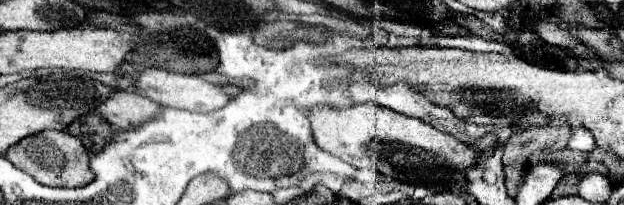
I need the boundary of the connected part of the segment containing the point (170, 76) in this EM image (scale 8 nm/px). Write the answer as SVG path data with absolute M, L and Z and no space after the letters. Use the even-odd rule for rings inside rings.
M144 69L140 73L140 79L136 83L140 93L150 97L152 101L164 105L164 107L176 107L176 109L186 109L186 111L198 111L198 113L210 113L218 111L224 105L230 103L230 95L222 91L222 87L204 81L198 75L182 75L182 73L170 73L164 69Z

